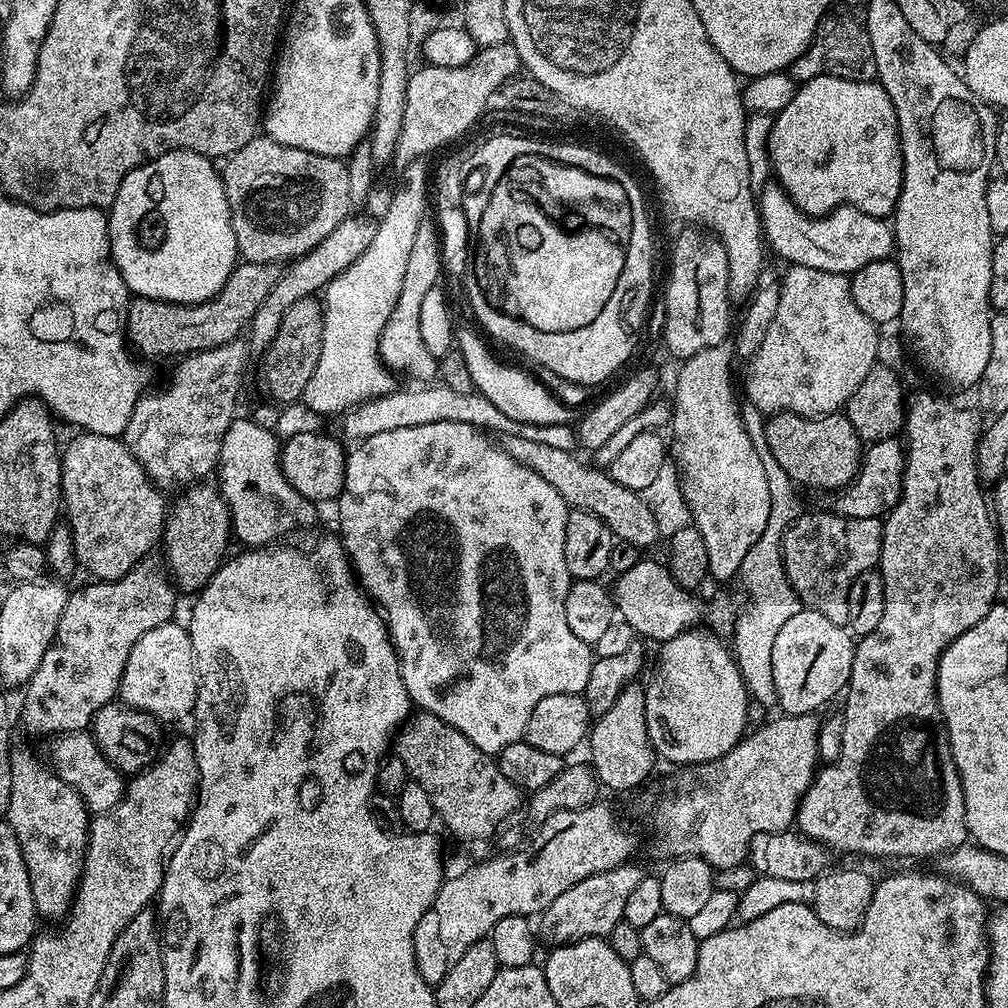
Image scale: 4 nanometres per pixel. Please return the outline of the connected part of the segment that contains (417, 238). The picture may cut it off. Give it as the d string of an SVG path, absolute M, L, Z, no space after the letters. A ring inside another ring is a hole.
M426 218L419 224L414 236L413 249L410 250L409 261L406 262L406 273L402 280L402 291L398 302L380 335L380 359L385 367L397 375L406 374L420 384L431 383L439 375L439 361L436 361L426 346L422 345L419 311L427 291L439 285L442 275L439 227L433 219Z

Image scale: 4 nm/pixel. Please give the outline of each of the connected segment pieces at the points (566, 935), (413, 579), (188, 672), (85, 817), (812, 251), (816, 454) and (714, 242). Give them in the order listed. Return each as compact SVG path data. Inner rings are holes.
M631 863L620 864L614 870L606 870L602 874L594 874L566 890L566 894L558 894L554 902L539 917L538 932L548 946L562 944L576 944L586 938L595 936L606 938L610 930L620 920L624 919L626 910L626 898L638 886L642 872L641 869L632 868ZM544 935L544 936L543 936Z
M430 422L430 426L406 426L406 430L386 430L386 434L374 434L374 438L359 441L353 447L356 449L353 452L351 449L347 453L344 463L344 488L335 501L334 507L336 507L337 514L340 515L338 536L343 543L344 551L348 553L348 558L352 562L352 567L364 591L379 605L386 617L388 634L392 637L392 644L396 647L396 654L400 658L402 682L412 698L413 705L417 709L442 718L442 722L454 726L454 730L458 730L462 734L466 734L466 738L470 738L470 742L474 742L474 746L478 746L478 750L489 754L499 754L506 746L524 739L526 722L530 722L530 714L534 714L534 706L538 706L538 702L542 702L542 698L550 698L550 694L583 693L586 682L590 679L594 648L593 645L582 642L582 638L577 638L574 635L574 630L570 630L569 624L566 623L566 594L568 587L574 583L566 570L566 558L564 557L566 554L566 522L570 511L568 503L562 498L562 494L558 494L558 490L554 490L554 486L550 486L550 482L546 482L546 478L541 478L538 474L534 474L534 470L522 466L522 462L514 462L514 458L510 458L510 454L506 454L495 443L491 444L487 439L489 437L481 429L462 422Z
M176 623L154 626L154 630L146 630L146 634L142 634L138 642L134 642L126 658L126 670L122 670L120 679L119 699L127 707L149 712L161 722L180 720L183 716L191 717L200 689L190 634L183 623Z
M19 748L12 752L12 789L6 819L14 830L14 838L18 838L18 846L22 846L22 858L30 874L30 890L34 894L37 913L41 917L49 916L50 919L59 921L76 899L76 887L80 885L80 875L84 872L84 851L88 849L90 813L84 805L84 799L65 780L58 778L51 767L44 765L43 768L36 761L34 753Z
M765 183L762 191L758 196L758 207L764 239L767 247L788 260L789 265L801 264L827 272L851 274L870 262L886 260L893 255L894 232L887 219L866 214L853 204L841 204L827 216L807 216L779 184Z
M778 412L767 417L765 430L774 457L801 489L817 488L836 494L847 488L860 472L862 441L847 415L805 418L793 412Z
M688 226L672 248L672 273L664 292L664 344L681 361L700 350L718 346L729 339L734 328L733 301L728 294L726 250L715 236Z

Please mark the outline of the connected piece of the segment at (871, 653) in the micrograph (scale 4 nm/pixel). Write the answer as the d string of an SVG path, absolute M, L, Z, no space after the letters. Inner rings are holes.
M916 392L906 400L906 455L904 458L904 481L900 487L900 497L891 512L883 517L884 533L882 534L882 550L878 571L884 589L886 590L886 606L882 610L882 619L875 630L870 634L859 637L855 641L856 653L852 663L852 673L848 679L846 695L843 697L844 729L842 730L842 750L838 760L825 763L817 771L812 784L806 794L800 799L800 809L796 812L795 827L803 835L817 840L825 848L836 852L853 852L856 856L933 856L959 848L969 839L966 826L966 806L962 794L962 782L954 762L954 754L948 737L948 727L944 725L944 716L940 713L940 700L936 697L936 679L938 678L940 659L950 642L970 626L978 626L986 614L990 614L992 605L997 603L1000 592L1000 533L996 527L990 504L984 501L985 489L982 487L981 478L976 469L976 443L980 440L982 419L979 411L971 412L968 408L959 408L951 404L944 396L935 396L932 392Z

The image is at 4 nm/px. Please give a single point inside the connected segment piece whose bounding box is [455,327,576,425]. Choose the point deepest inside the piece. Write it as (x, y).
(516, 393)

